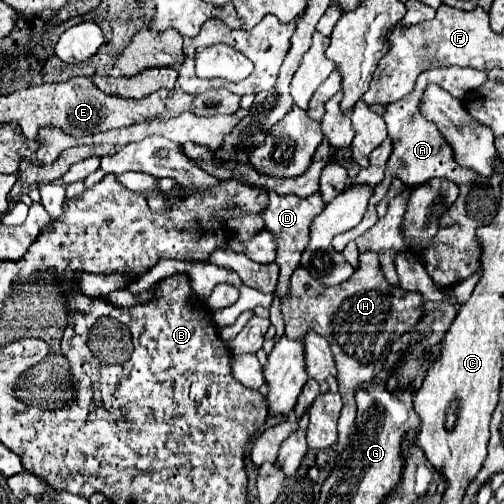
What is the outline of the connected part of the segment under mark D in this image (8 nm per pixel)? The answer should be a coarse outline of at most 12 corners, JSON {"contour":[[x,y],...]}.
{"contour":[[269,191],[265,231],[277,245],[276,292],[287,295],[309,241],[311,219],[323,211],[307,199]]}

